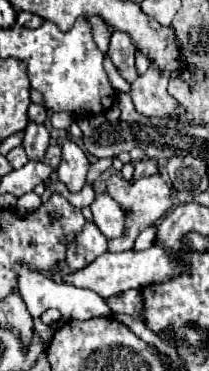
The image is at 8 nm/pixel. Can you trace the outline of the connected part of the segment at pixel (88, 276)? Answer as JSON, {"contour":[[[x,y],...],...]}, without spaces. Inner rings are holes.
{"contour":[[[151,246],[149,250],[143,250],[143,252],[135,252],[135,250],[127,250],[121,254],[105,252],[103,256],[95,258],[85,268],[63,274],[61,282],[77,286],[77,288],[89,288],[89,290],[97,292],[99,296],[109,298],[117,292],[125,292],[131,288],[143,288],[143,286],[153,284],[153,282],[165,282],[173,274],[179,274],[179,272],[181,272],[181,260],[175,254],[167,254],[159,246]]]}

